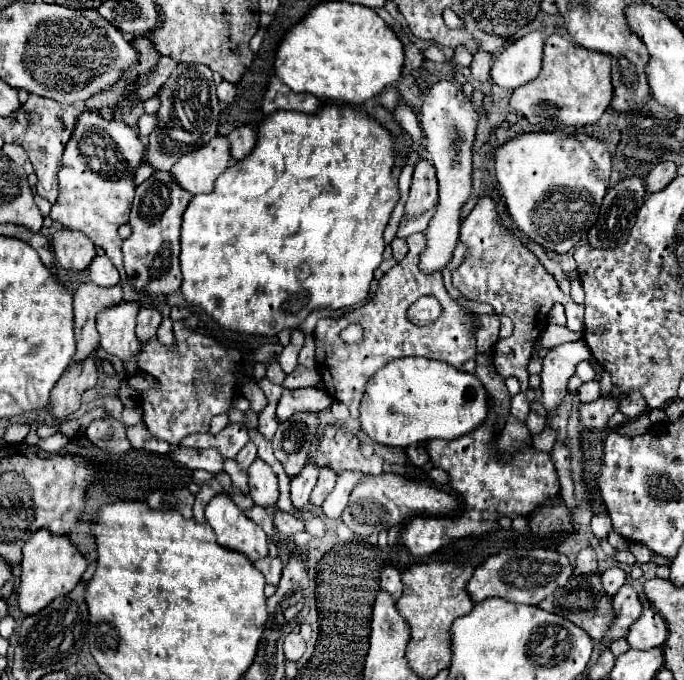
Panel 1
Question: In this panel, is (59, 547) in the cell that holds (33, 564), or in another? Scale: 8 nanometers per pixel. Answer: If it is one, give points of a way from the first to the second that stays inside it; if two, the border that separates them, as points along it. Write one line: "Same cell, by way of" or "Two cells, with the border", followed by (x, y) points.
Same cell, by way of (45, 550)

